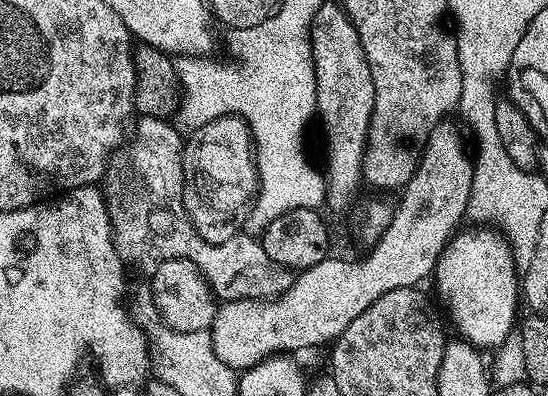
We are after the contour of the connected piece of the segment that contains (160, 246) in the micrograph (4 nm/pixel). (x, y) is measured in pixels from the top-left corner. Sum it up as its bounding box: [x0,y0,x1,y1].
[100,115,295,301]

